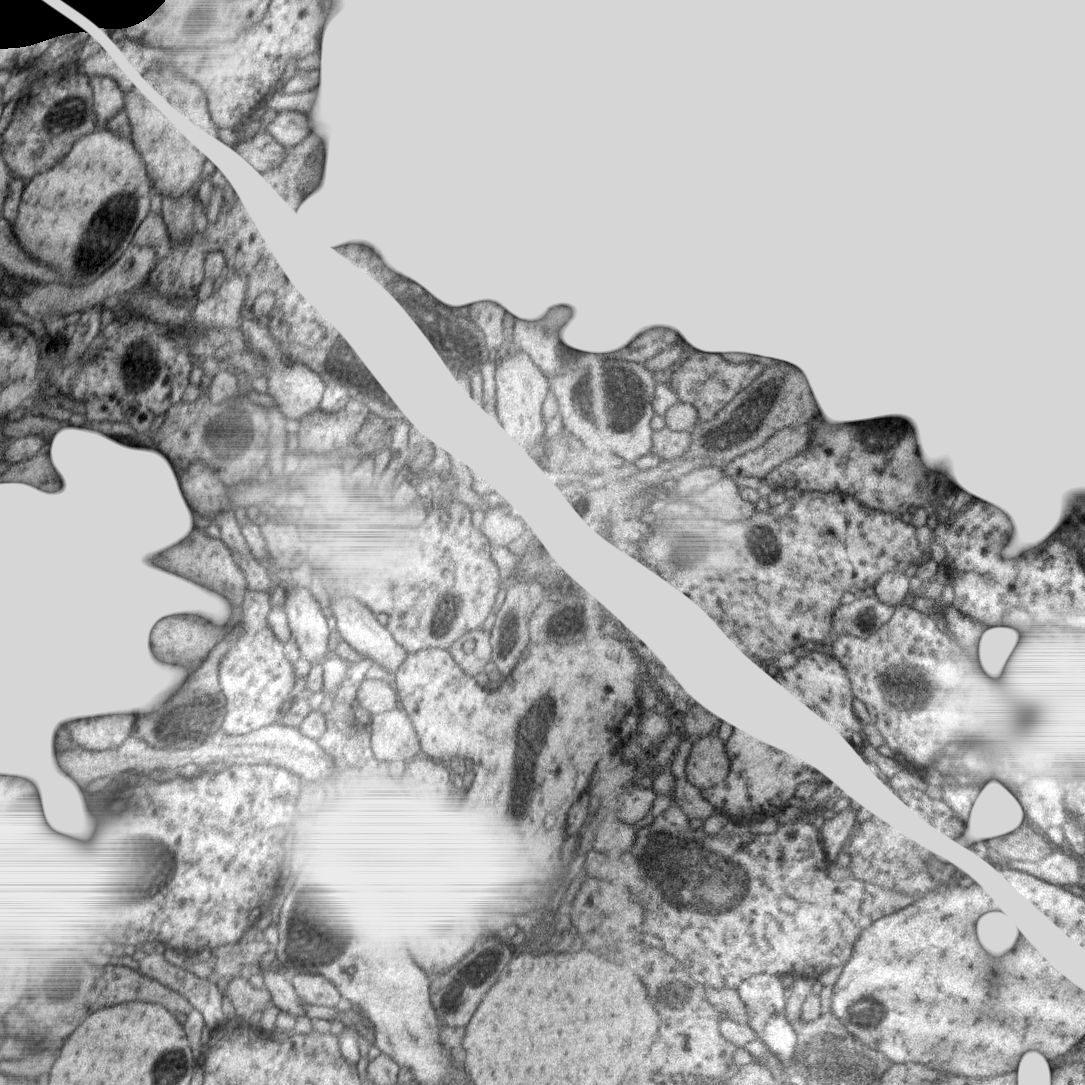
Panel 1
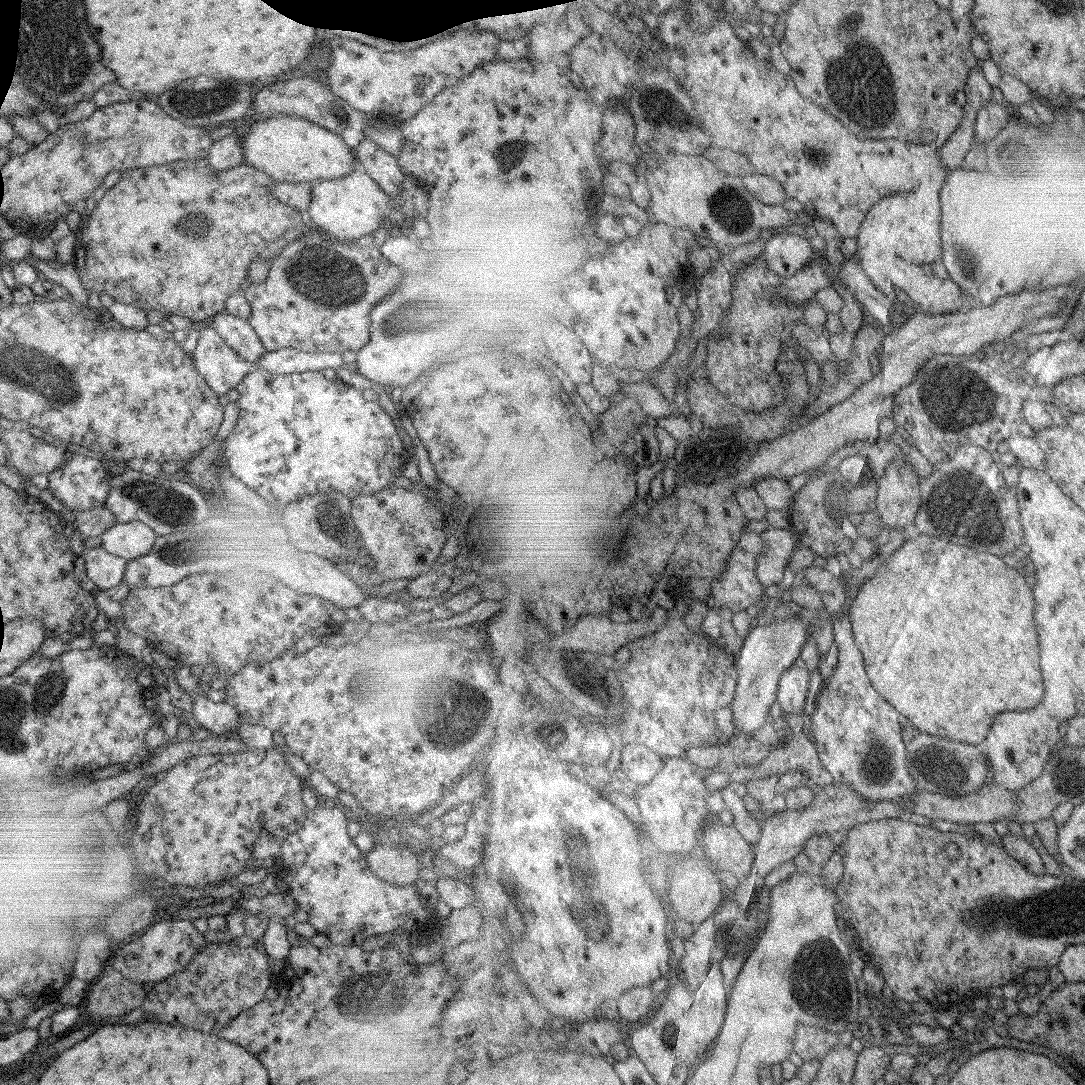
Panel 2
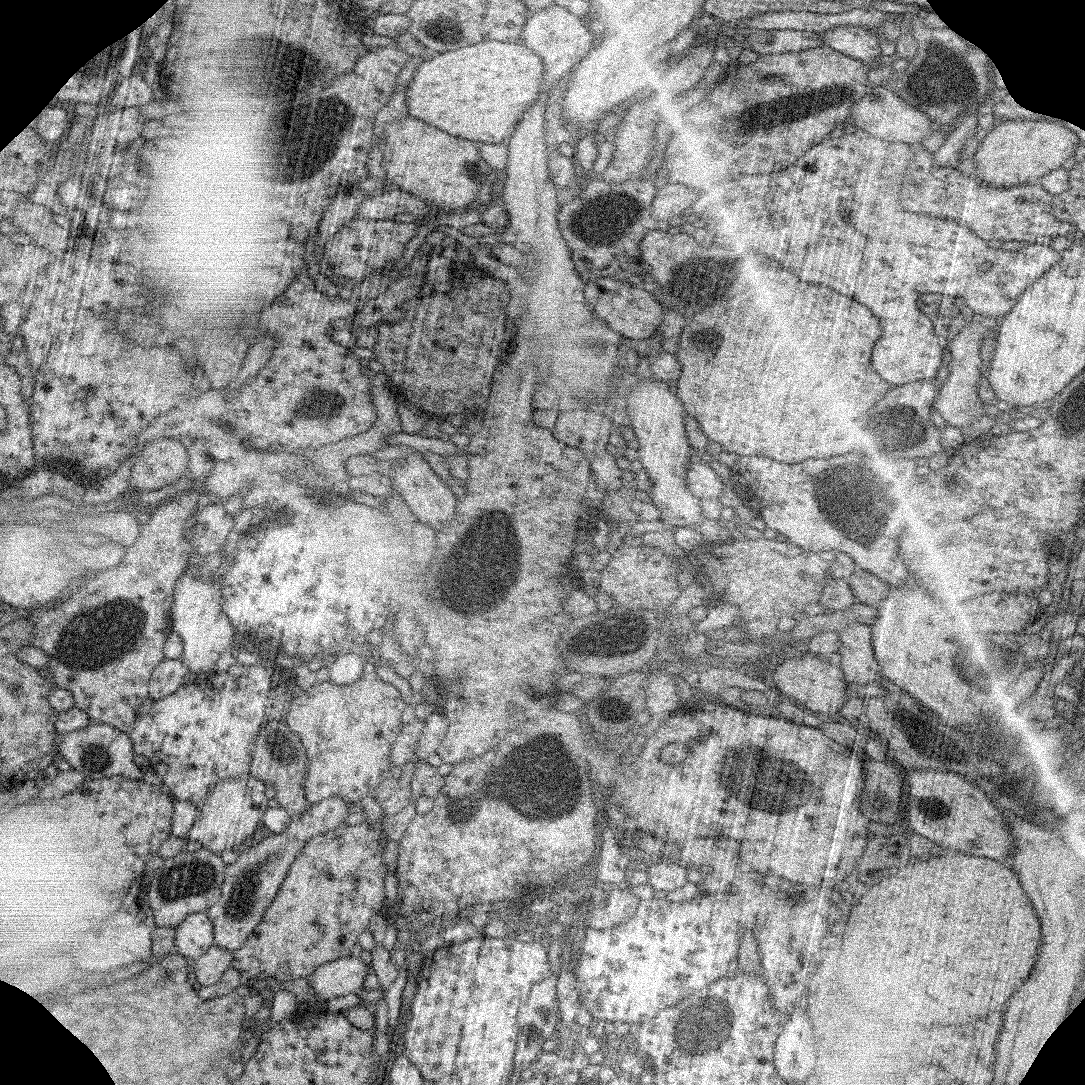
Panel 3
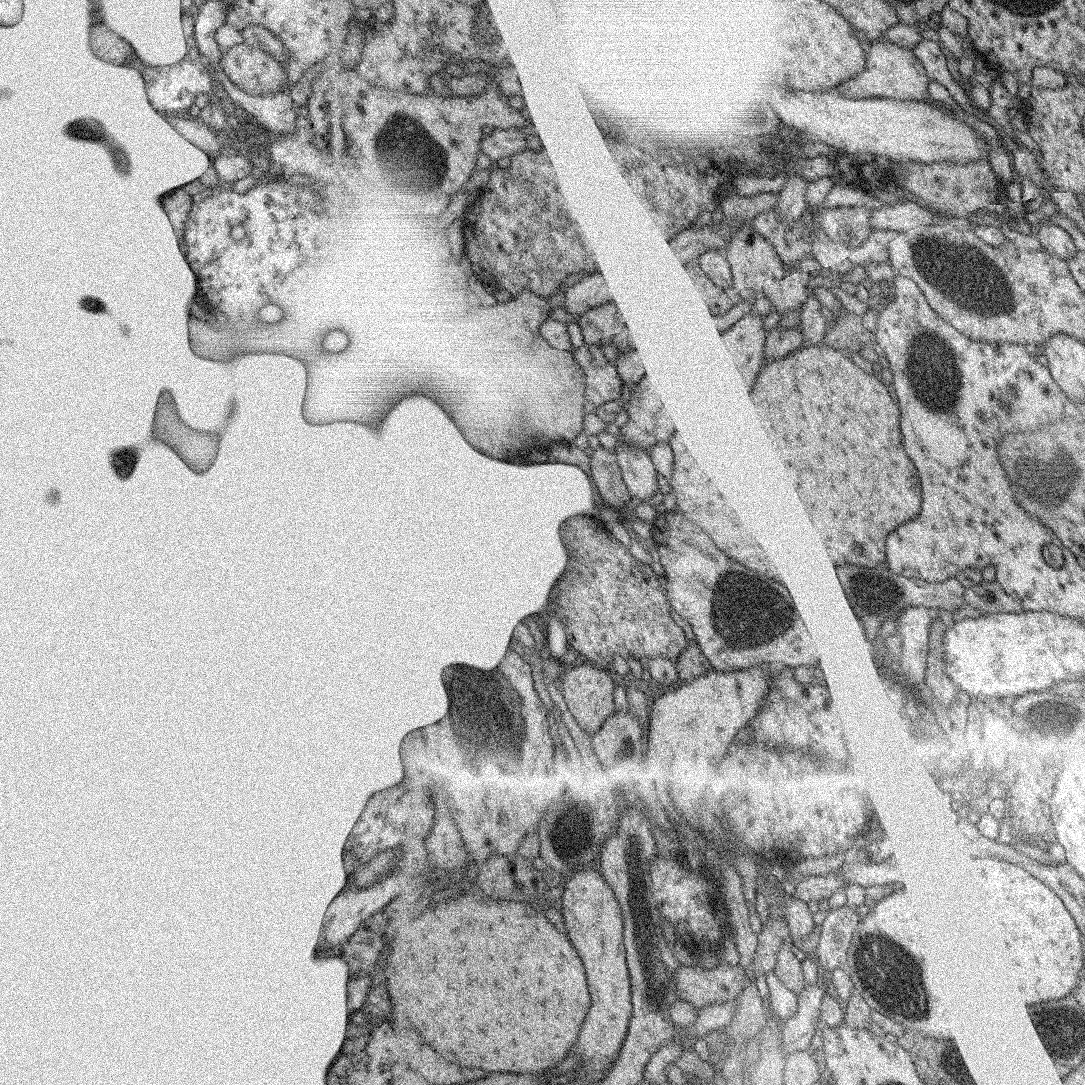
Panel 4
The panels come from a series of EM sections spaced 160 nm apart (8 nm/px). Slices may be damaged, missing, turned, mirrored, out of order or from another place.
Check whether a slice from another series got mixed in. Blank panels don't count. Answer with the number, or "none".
none

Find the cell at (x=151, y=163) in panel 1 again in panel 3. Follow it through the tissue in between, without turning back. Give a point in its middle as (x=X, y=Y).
(x=424, y=159)

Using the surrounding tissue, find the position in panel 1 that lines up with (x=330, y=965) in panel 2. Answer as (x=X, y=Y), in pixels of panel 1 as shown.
(x=776, y=851)

